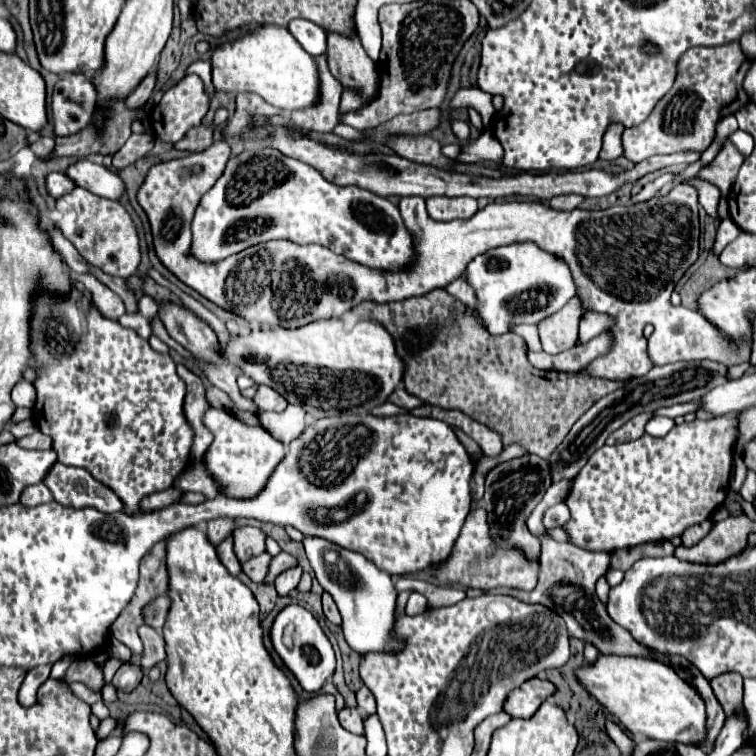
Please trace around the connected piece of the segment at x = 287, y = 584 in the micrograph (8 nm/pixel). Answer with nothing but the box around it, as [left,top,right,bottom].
[274,567,302,595]

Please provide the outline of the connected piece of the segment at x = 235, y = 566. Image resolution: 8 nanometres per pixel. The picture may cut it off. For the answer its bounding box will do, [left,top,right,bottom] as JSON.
[218,537,242,575]

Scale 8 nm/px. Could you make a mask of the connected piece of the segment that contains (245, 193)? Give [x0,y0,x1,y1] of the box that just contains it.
[192,147,414,269]

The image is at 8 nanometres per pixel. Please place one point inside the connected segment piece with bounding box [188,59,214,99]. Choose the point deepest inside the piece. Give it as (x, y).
(202, 67)

